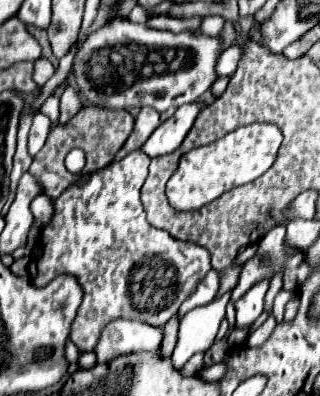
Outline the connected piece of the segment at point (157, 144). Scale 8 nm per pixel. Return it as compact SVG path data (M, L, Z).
M200 100L198 102L192 102L192 104L186 104L186 106L180 106L176 110L176 114L172 118L168 118L168 122L160 124L154 130L154 134L142 146L142 152L146 152L150 158L156 158L156 156L174 152L182 144L184 136L188 134L188 130L192 128L196 116L200 114L200 110L204 106L206 104L200 102Z

